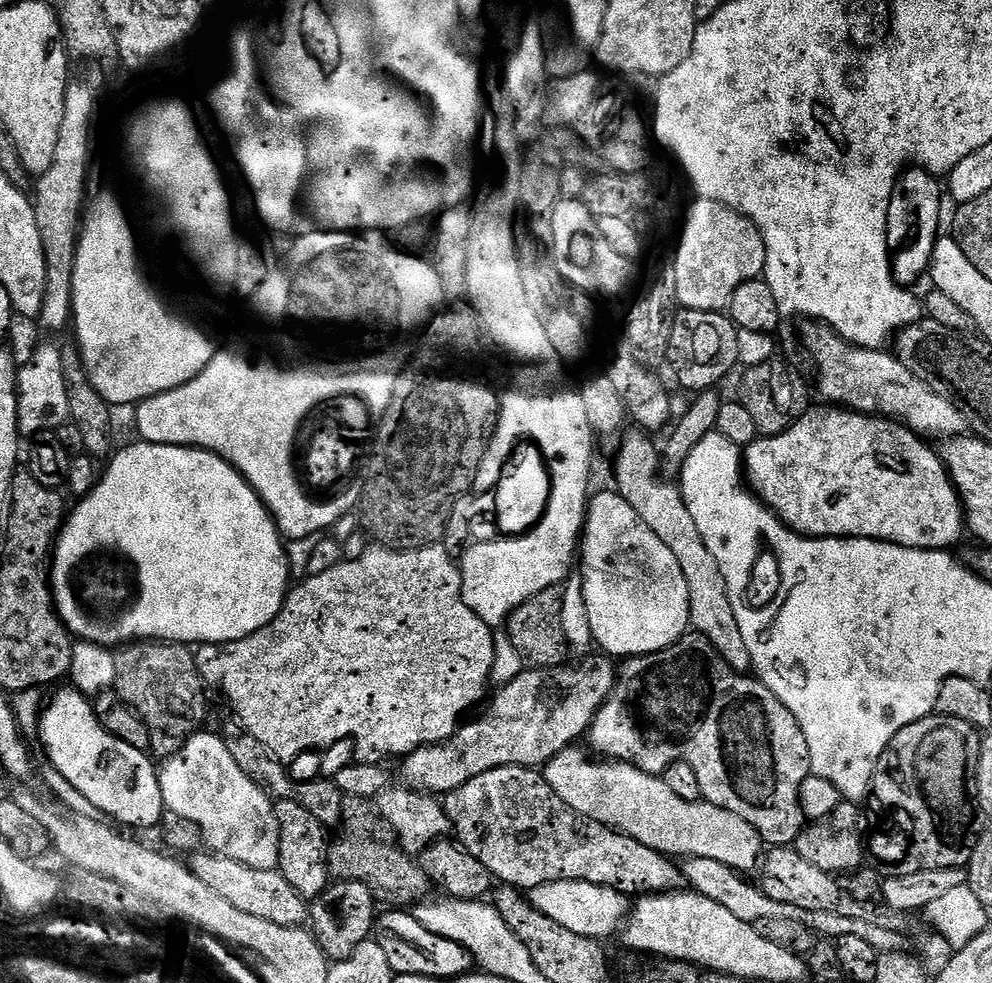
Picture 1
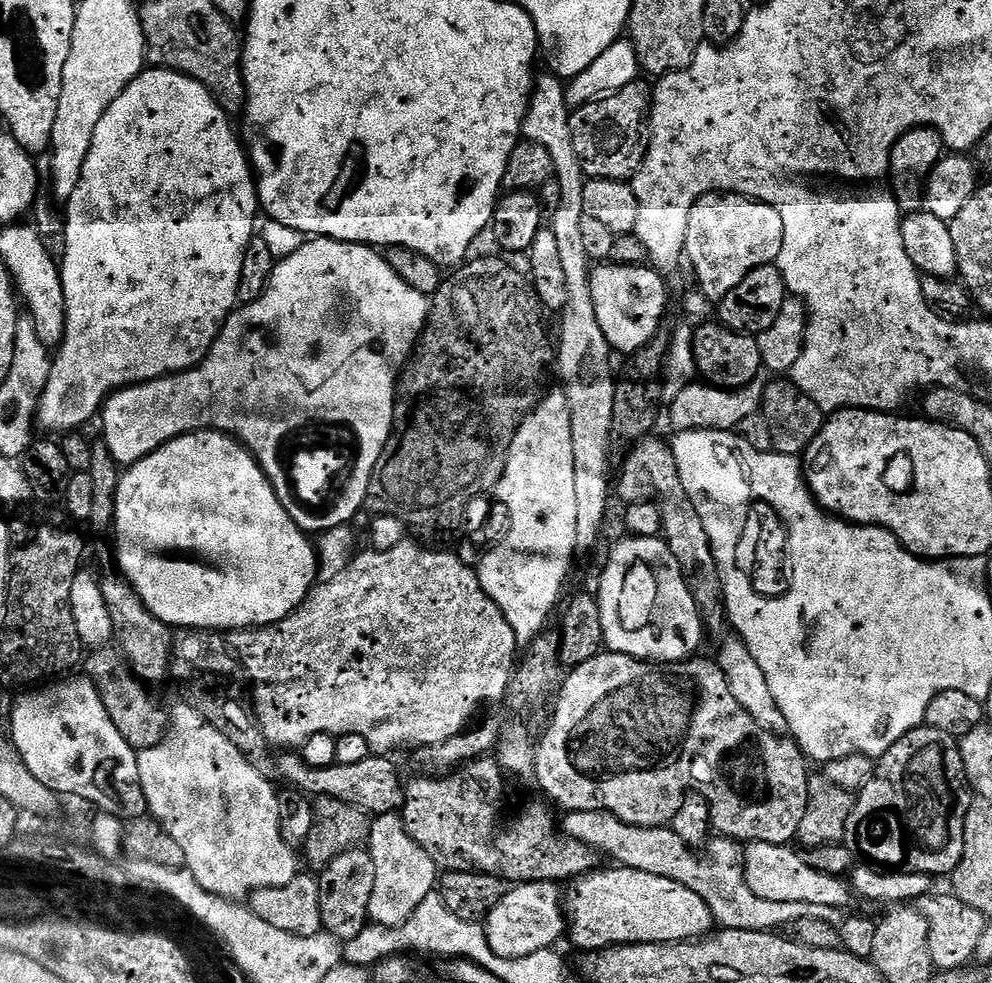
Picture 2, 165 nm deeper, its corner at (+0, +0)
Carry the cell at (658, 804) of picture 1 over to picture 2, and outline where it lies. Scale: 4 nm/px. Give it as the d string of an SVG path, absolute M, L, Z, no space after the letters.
M749 843L743 854L744 877L750 890L754 890L758 898L766 898L766 902L806 902L814 906L847 909L847 904L854 900L849 885L839 876L827 876L818 874L818 870L810 870L803 855L794 849L782 844Z

